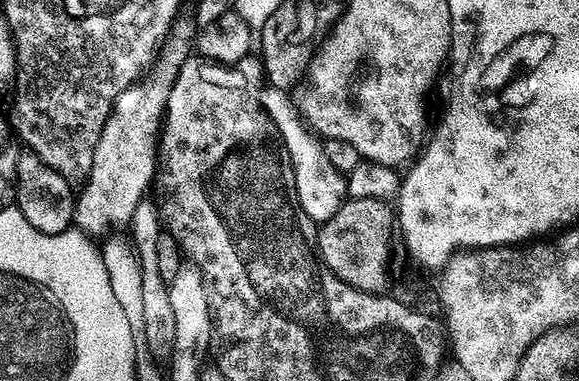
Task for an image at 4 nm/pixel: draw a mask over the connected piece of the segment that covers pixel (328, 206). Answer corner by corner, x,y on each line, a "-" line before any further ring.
263,86
263,91
257,92
258,104
262,106
266,116
274,122
281,137
283,145
286,146
288,157
292,161
292,169
296,177
296,194
304,213
312,217
312,221
319,225
327,223
337,211
342,208
346,194
346,175
334,168
332,160
326,156
326,151
321,147
319,136
315,135
298,113
295,100
290,99
285,90
280,87

